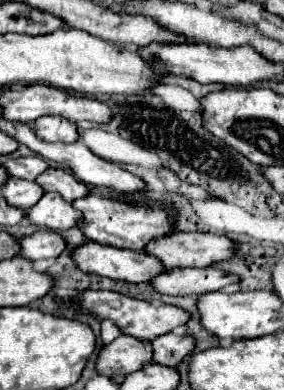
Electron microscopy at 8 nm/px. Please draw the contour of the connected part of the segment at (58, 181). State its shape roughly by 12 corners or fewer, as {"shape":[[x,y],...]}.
{"shape":[[47,168],[35,178],[45,192],[65,202],[89,194],[87,184],[65,168]]}

